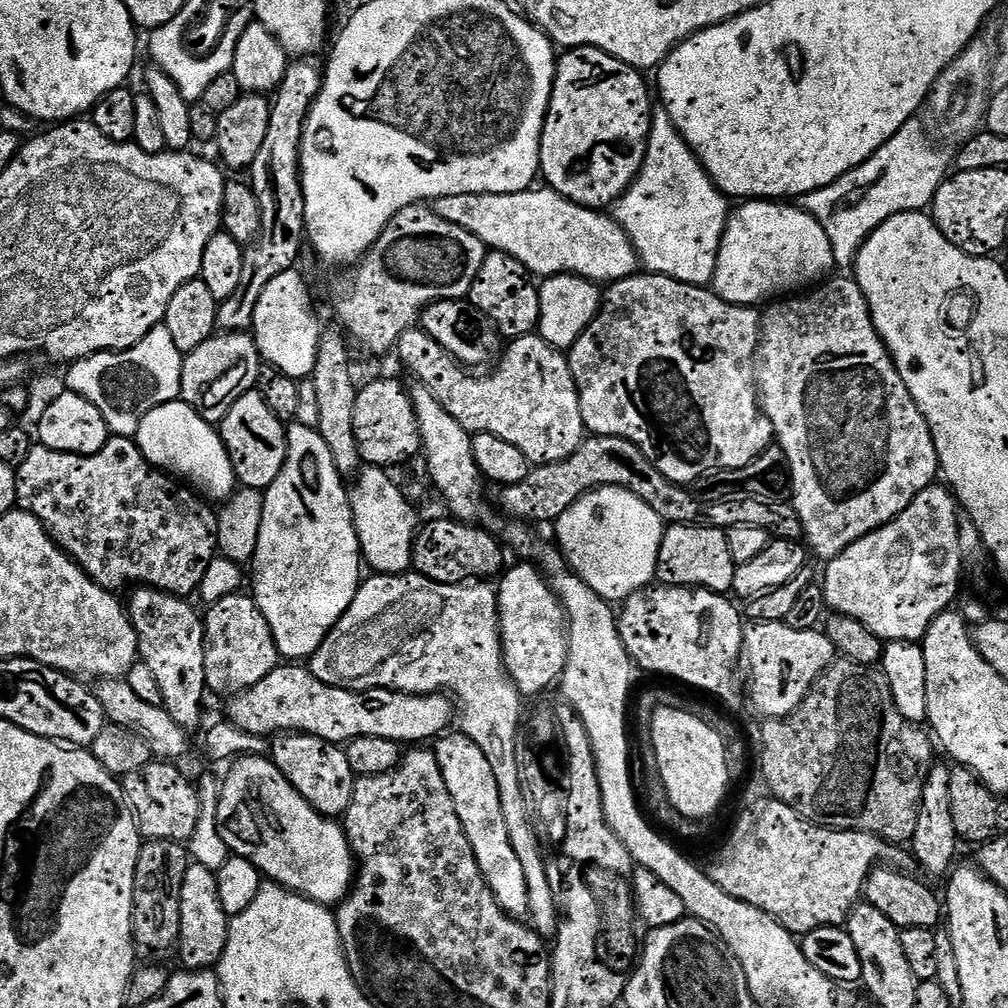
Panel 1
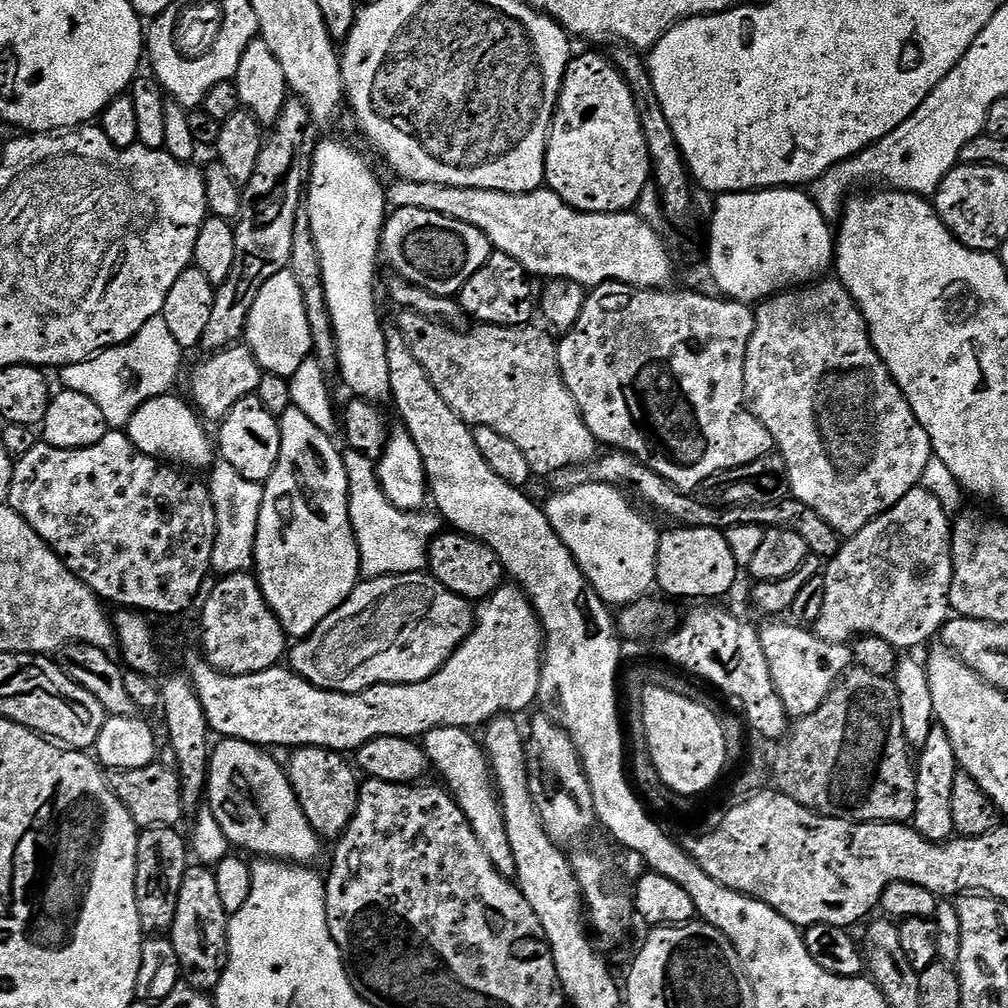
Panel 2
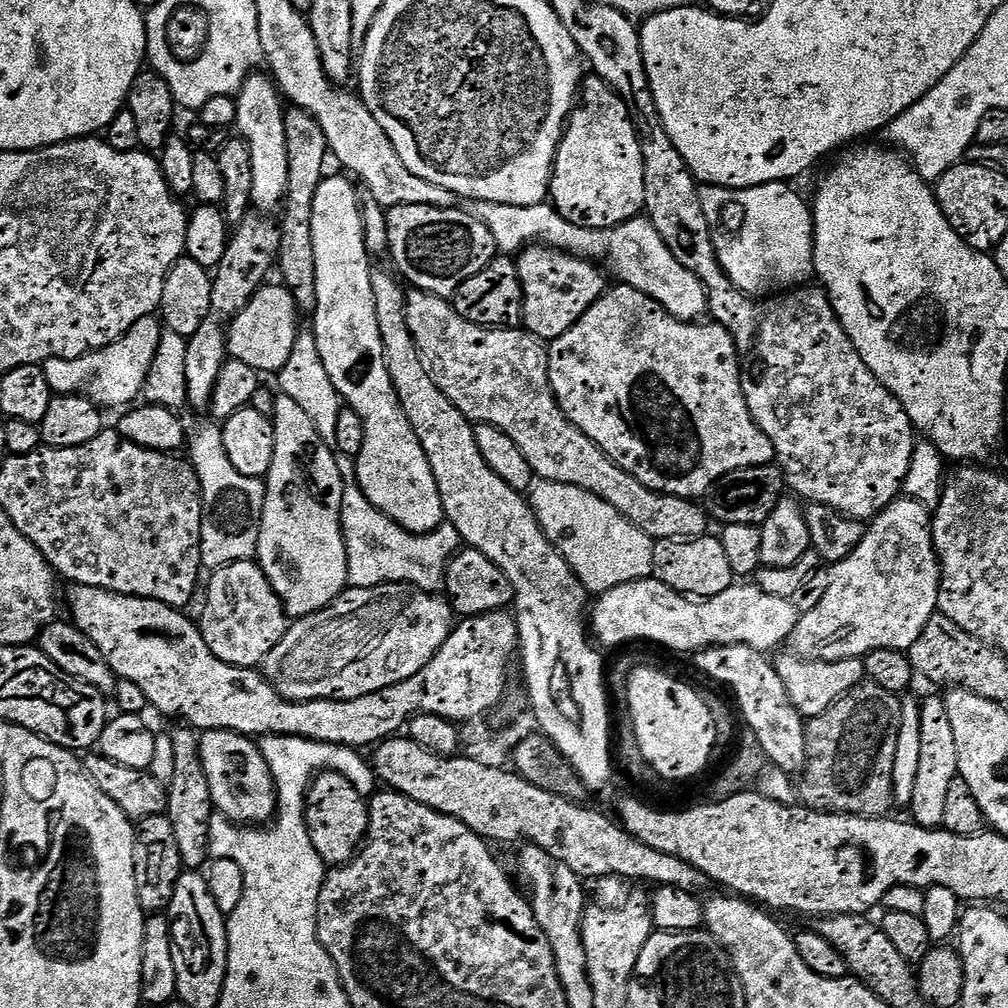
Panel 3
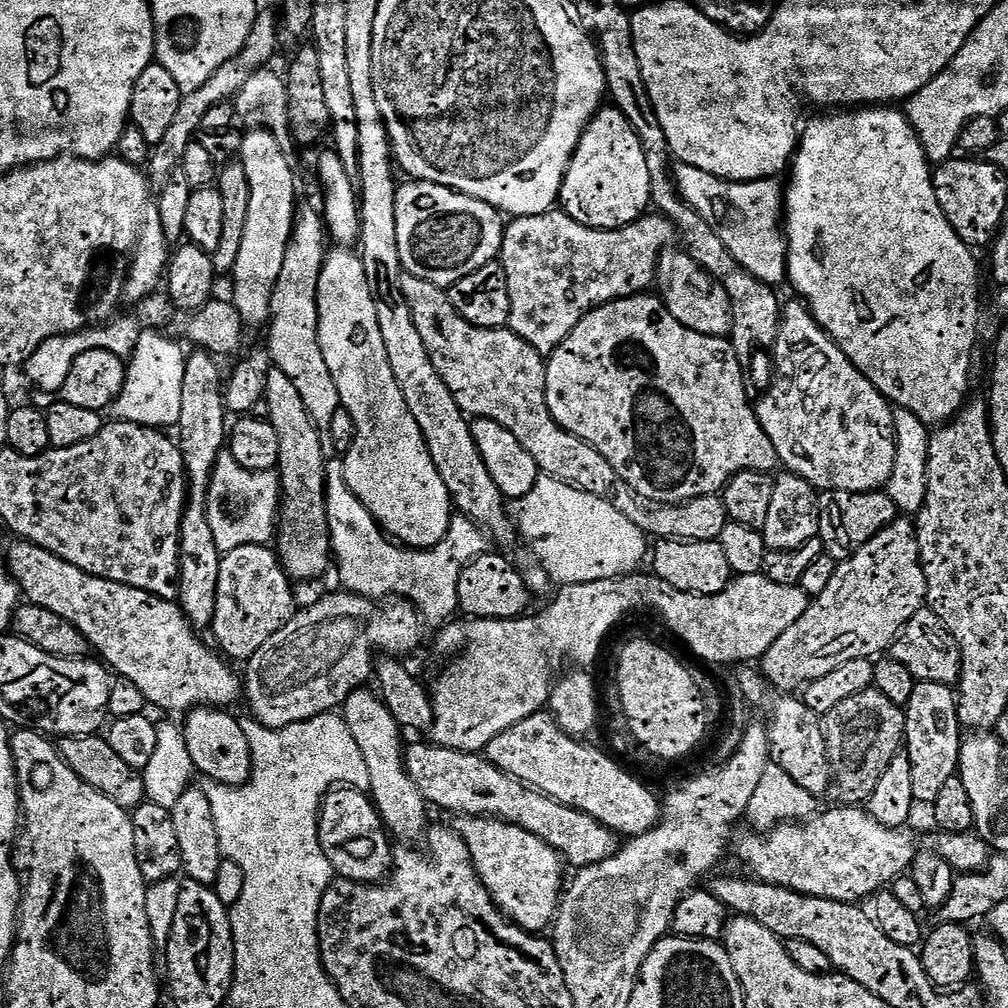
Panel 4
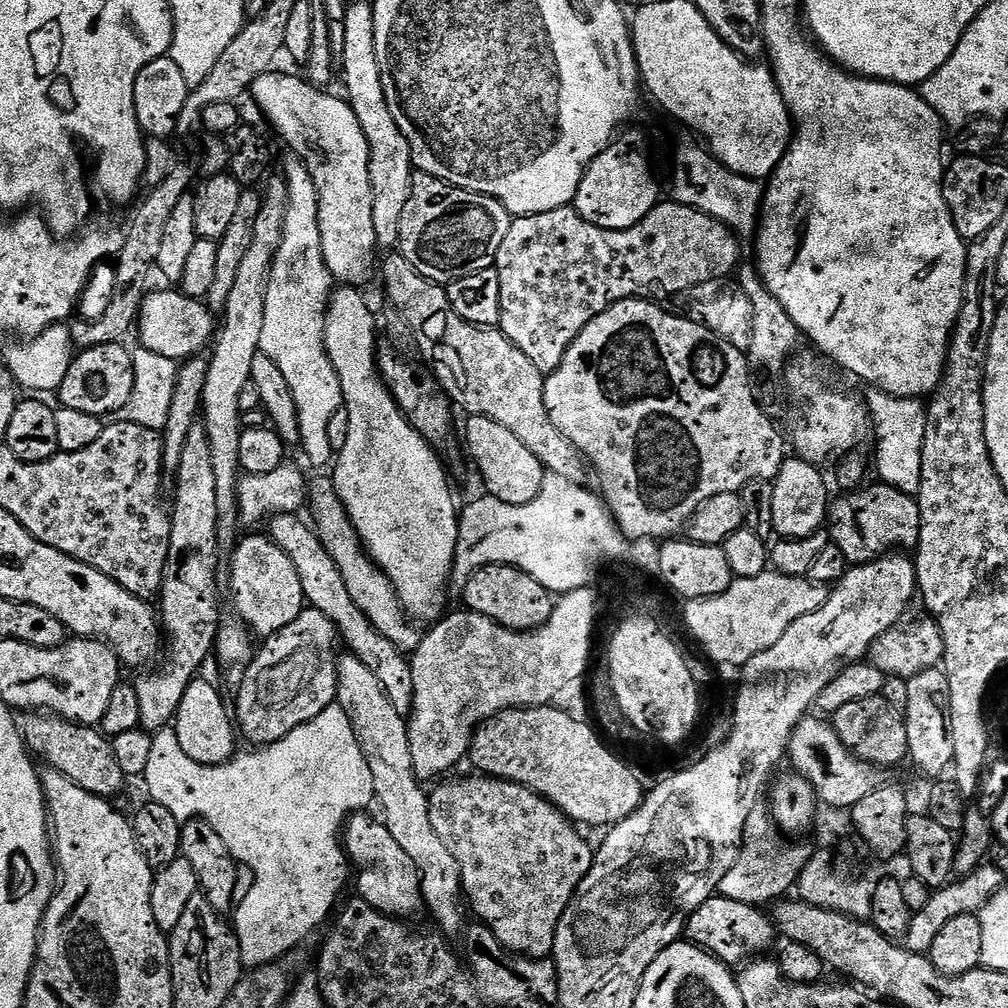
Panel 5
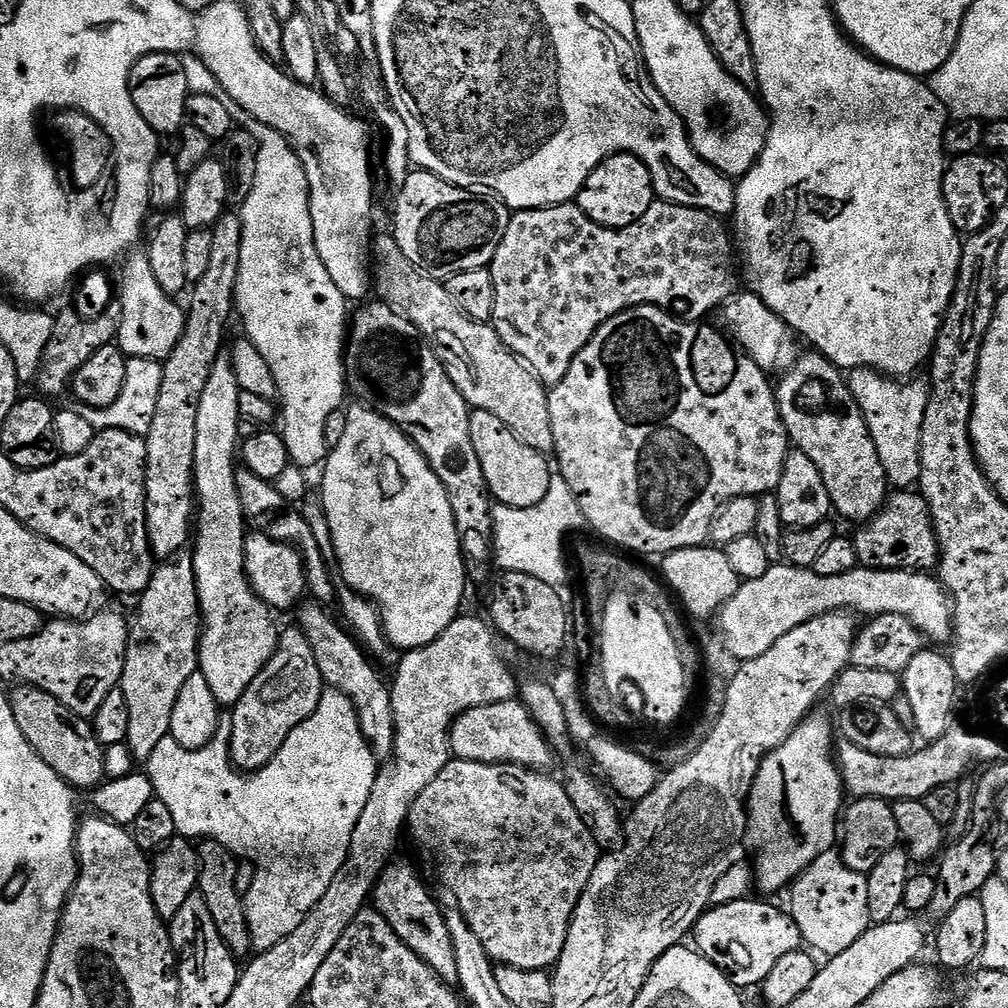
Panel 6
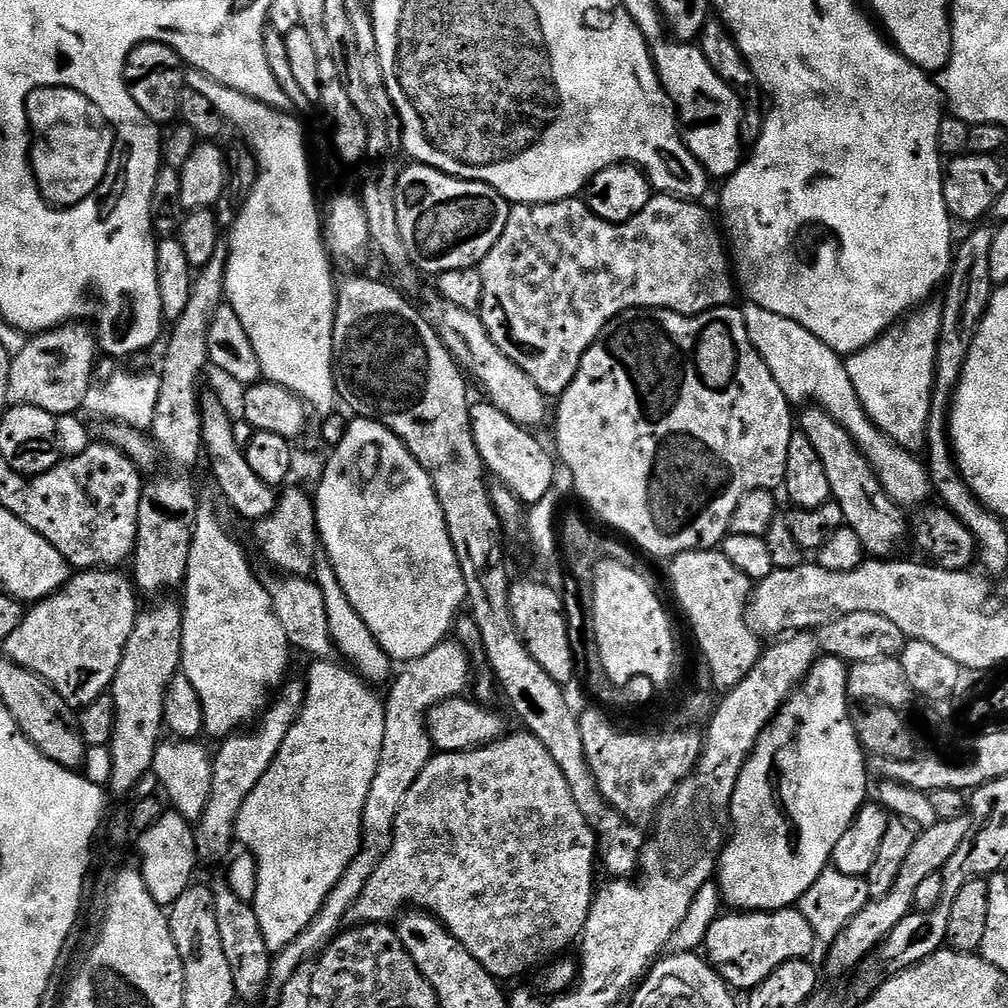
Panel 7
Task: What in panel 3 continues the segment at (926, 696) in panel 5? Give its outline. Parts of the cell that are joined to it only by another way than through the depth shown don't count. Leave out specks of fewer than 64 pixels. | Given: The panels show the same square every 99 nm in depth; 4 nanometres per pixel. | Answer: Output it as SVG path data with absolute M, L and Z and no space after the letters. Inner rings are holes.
M938 695L923 697L920 705L920 725L922 726L922 750L918 761L918 779L914 782L914 798L910 805L911 819L923 828L940 828L942 813L946 807L946 793L950 782L958 778L958 742L954 742L954 729L950 726L950 714Z

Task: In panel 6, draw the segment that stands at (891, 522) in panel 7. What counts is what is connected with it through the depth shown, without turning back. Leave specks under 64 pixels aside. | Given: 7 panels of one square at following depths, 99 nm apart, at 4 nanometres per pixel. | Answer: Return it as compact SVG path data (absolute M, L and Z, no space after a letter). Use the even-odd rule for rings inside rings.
M808 350L808 353L781 378L780 385L775 385L774 391L776 405L788 431L789 441L794 445L795 451L806 454L806 458L810 458L810 462L818 466L818 474L822 474L822 482L826 482L833 509L837 513L840 511L848 520L871 520L888 499L890 485L886 470L882 466L882 458L878 458L878 446L874 446L874 438L866 426L864 411L860 409L854 394L848 388L845 373L820 352Z

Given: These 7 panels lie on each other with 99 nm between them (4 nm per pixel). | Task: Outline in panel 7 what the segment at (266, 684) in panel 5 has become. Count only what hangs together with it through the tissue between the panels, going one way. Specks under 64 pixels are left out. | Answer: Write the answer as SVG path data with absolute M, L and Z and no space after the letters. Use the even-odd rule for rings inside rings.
M289 679L275 693L274 699L265 707L259 717L255 725L257 728L253 732L237 731L221 743L224 745L221 746L220 753L215 753L212 762L210 798L206 802L203 814L194 824L196 854L203 863L205 860L208 864L216 864L220 859L223 861L229 855L228 847L234 844L236 835L236 819L246 798L250 798L254 786L258 786L266 770L270 770L282 742L286 742L286 734L292 729L296 719L300 717L306 684L303 679L291 680Z

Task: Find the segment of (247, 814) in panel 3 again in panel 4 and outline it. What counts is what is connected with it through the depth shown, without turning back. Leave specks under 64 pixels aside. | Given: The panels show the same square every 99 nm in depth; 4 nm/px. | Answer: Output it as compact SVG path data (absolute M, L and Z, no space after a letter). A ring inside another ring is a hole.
M209 708L193 709L183 721L182 731L186 750L197 773L209 776L209 781L218 784L239 786L248 783L252 776L252 755L246 742L243 723L235 720L229 711Z

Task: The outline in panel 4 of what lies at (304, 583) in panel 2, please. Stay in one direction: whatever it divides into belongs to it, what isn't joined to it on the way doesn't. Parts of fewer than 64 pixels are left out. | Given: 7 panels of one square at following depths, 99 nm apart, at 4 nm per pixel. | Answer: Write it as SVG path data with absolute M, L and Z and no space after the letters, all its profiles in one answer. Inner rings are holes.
M275 366L268 368L268 381L263 399L270 406L268 421L272 423L274 431L278 434L278 450L280 451L280 463L278 465L280 491L282 493L282 519L278 524L280 562L284 566L284 571L293 581L316 580L327 568L330 568L330 557L332 556L332 540L328 536L330 519L330 513L328 513L328 472L324 469L326 444L322 439L322 433L307 412L306 404L302 402L302 394L298 394L294 382L290 378L286 378L286 374L282 374L280 368Z

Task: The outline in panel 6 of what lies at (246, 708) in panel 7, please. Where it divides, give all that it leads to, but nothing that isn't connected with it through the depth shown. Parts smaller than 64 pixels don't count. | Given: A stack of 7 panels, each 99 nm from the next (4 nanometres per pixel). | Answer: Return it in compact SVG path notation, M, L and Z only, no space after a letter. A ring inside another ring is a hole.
M221 354L214 362L214 370L210 370L210 379L206 381L206 386L202 389L202 399L198 402L198 435L194 442L194 474L196 475L196 498L198 501L198 519L194 524L194 547L191 549L192 565L196 570L196 585L198 586L198 598L200 599L200 618L202 621L202 631L200 633L200 666L199 671L210 682L210 690L214 693L214 698L221 706L234 706L242 698L246 686L258 678L258 674L270 662L270 658L276 652L276 644L280 640L281 629L276 628L276 620L273 609L263 604L252 584L248 581L248 575L244 569L244 538L246 535L246 521L242 514L242 502L238 498L238 482L236 481L236 470L238 467L238 445L241 443L240 421L240 383L235 374L235 366L227 355Z

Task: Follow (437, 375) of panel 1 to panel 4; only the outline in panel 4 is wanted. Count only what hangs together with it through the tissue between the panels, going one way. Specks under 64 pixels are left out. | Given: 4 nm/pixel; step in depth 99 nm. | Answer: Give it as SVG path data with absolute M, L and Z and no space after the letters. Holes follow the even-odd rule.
M404 275L402 294L410 306L410 314L414 314L414 326L418 326L418 334L422 334L422 342L426 342L426 350L434 362L434 370L438 370L438 374L442 378L442 382L446 382L450 394L454 394L454 402L458 402L458 406L469 417L493 420L498 422L498 426L506 426L506 430L510 430L510 434L514 434L514 438L518 438L518 442L522 442L522 446L526 446L526 454L530 454L530 458L534 458L534 462L543 475L552 476L555 480L574 486L578 490L586 490L586 494L594 494L598 498L610 502L610 506L614 506L614 510L622 510L622 514L626 514L626 518L630 518L630 522L634 522L634 526L641 528L645 537L656 536L657 541L685 540L686 542L710 542L720 539L722 530L730 521L724 501L719 495L699 496L681 504L645 502L619 476L614 470L614 466L610 466L610 462L606 462L606 458L602 458L602 454L598 454L598 450L594 450L594 446L590 446L582 438L578 438L567 432L562 426L558 426L558 422L546 406L545 357L538 350L534 350L534 346L527 344L521 336L514 334L511 328L479 328L466 322L466 318L462 318L462 314L458 314L458 310L454 310L445 289L417 276Z

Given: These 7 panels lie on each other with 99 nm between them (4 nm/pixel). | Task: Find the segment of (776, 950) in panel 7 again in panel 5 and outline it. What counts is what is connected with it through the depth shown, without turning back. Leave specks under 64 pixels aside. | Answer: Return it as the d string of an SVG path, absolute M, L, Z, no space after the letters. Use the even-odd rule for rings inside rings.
M713 894L698 910L688 915L688 923L684 926L683 935L687 943L702 948L721 962L729 966L740 966L749 958L773 947L778 933L771 915L761 910L757 905L746 902L731 901L730 898Z

